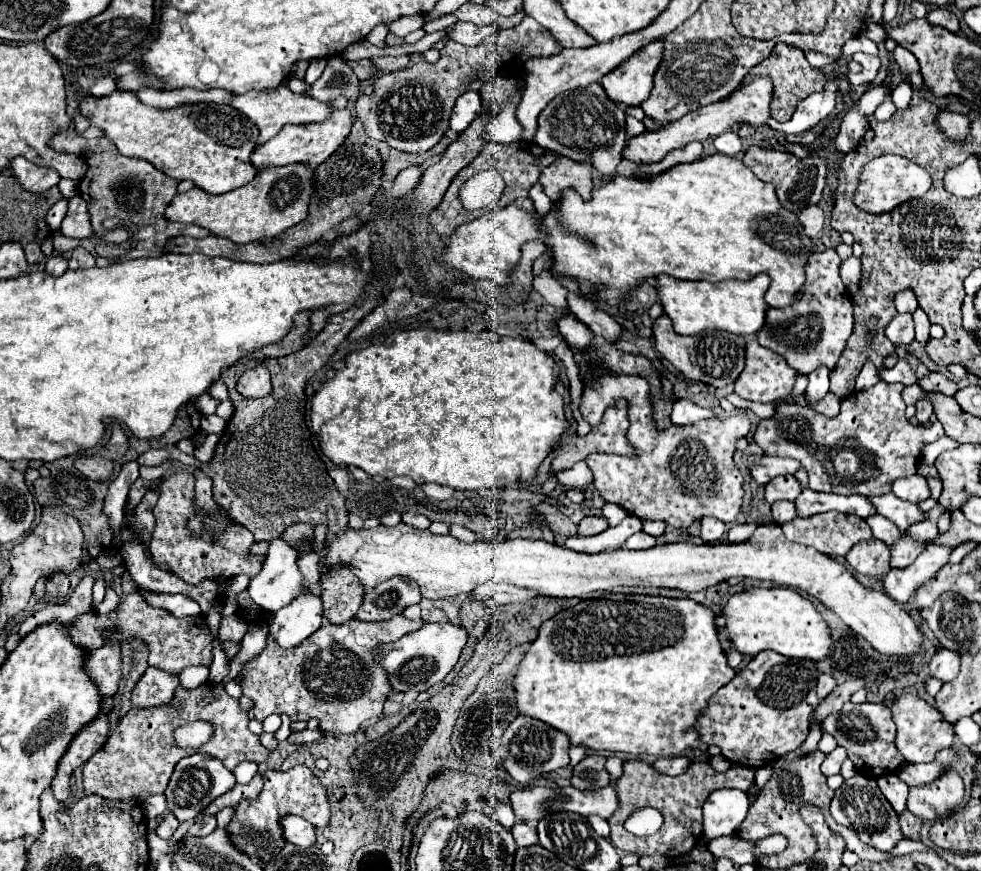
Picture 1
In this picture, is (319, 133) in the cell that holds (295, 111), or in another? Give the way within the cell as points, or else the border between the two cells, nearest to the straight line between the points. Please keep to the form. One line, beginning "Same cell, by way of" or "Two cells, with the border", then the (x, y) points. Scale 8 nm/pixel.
Two cells, with the border (256, 146), (260, 146), (260, 144), (276, 136), (286, 124), (302, 125), (327, 122), (330, 121), (334, 111)

